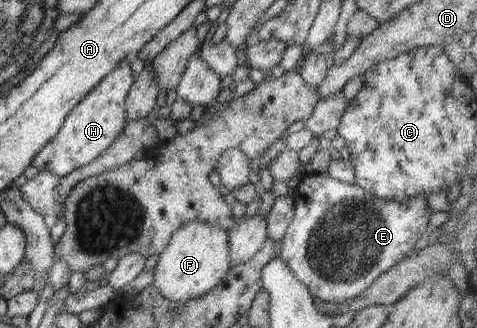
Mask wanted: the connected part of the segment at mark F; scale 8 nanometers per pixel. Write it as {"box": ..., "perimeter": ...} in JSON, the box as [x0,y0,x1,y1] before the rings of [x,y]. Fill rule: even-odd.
{"box":[153,221,231,303],"perimeter":[[[191,221],[179,227],[159,255],[154,268],[153,286],[164,299],[174,303],[186,302],[214,289],[226,275],[231,265],[227,230],[216,224]]]}

